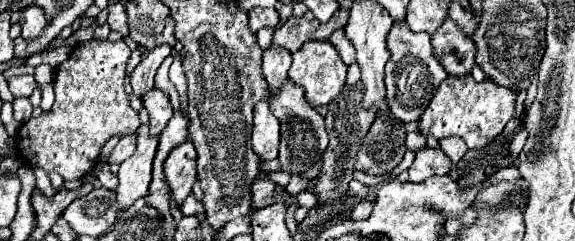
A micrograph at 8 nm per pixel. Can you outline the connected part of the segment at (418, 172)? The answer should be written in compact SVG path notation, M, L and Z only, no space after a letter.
M424 148L416 154L408 174L410 174L410 180L412 182L424 182L426 178L430 176L436 176L436 174L448 174L452 162L450 158L440 150L440 148Z

